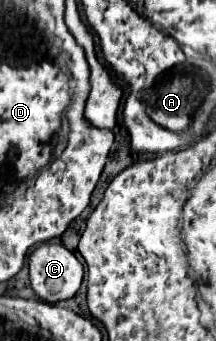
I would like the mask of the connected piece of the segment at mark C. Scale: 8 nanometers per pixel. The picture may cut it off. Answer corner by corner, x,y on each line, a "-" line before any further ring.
41,244
29,256
31,288
49,304
69,300
77,294
83,280
83,266
61,244

